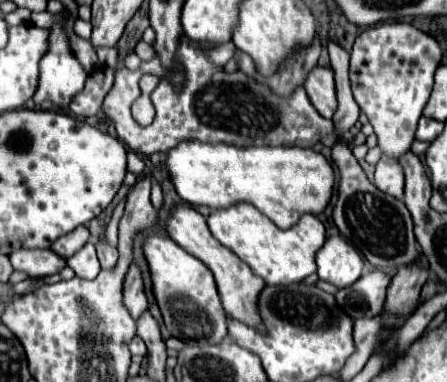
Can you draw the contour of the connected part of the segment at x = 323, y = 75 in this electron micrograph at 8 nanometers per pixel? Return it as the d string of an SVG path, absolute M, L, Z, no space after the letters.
M313 67L303 83L309 101L313 107L319 111L321 117L331 119L335 109L337 109L337 99L335 99L335 81L333 81L333 71L331 67Z

